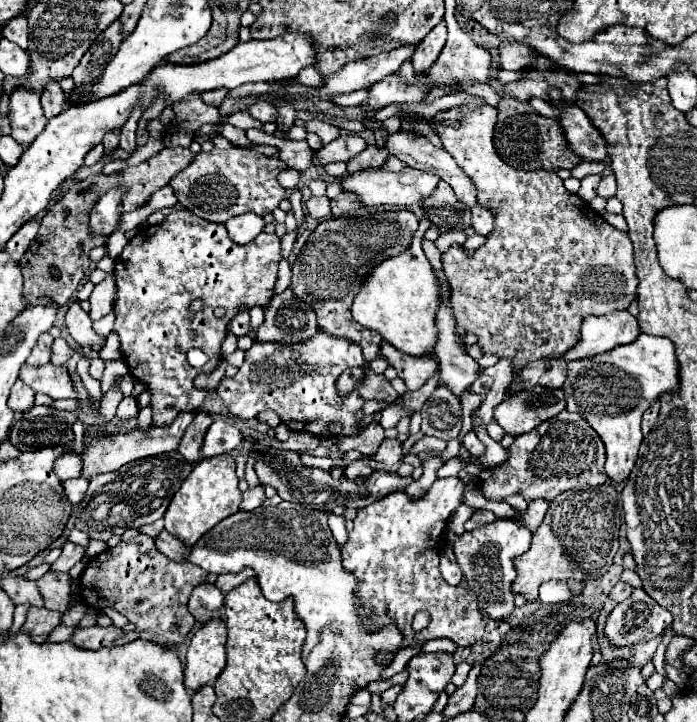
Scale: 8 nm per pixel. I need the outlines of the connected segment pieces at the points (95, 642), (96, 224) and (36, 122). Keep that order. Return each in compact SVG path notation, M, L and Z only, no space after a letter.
M93 626L93 628L75 628L75 632L71 636L71 644L79 646L79 648L97 650L103 646L121 646L135 638L137 638L135 632L123 634L121 628L115 628L115 626L109 626L109 628Z
M117 188L99 198L99 202L95 204L95 208L91 212L91 230L95 234L109 236L117 228L119 218L121 218L121 214L117 212L117 204L119 204L121 196L123 196L123 188Z
M25 86L15 88L9 104L9 122L11 136L23 146L31 144L31 140L35 140L35 136L39 136L47 124L41 108L41 96Z

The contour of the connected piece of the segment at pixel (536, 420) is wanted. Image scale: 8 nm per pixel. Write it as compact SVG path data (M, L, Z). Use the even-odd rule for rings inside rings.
M535 386L531 390L507 394L505 400L495 406L493 418L507 434L519 436L535 430L543 420L557 416L563 408L563 390Z

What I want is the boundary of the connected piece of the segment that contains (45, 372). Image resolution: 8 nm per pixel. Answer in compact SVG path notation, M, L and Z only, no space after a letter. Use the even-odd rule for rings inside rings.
M47 364L47 366L39 366L39 368L31 368L31 366L23 366L19 372L19 378L33 388L33 392L43 392L51 398L73 398L77 400L77 390L73 386L73 380L67 372L65 366L55 366L55 364Z

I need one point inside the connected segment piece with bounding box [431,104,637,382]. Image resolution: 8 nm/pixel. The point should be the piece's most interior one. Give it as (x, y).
(550, 261)

